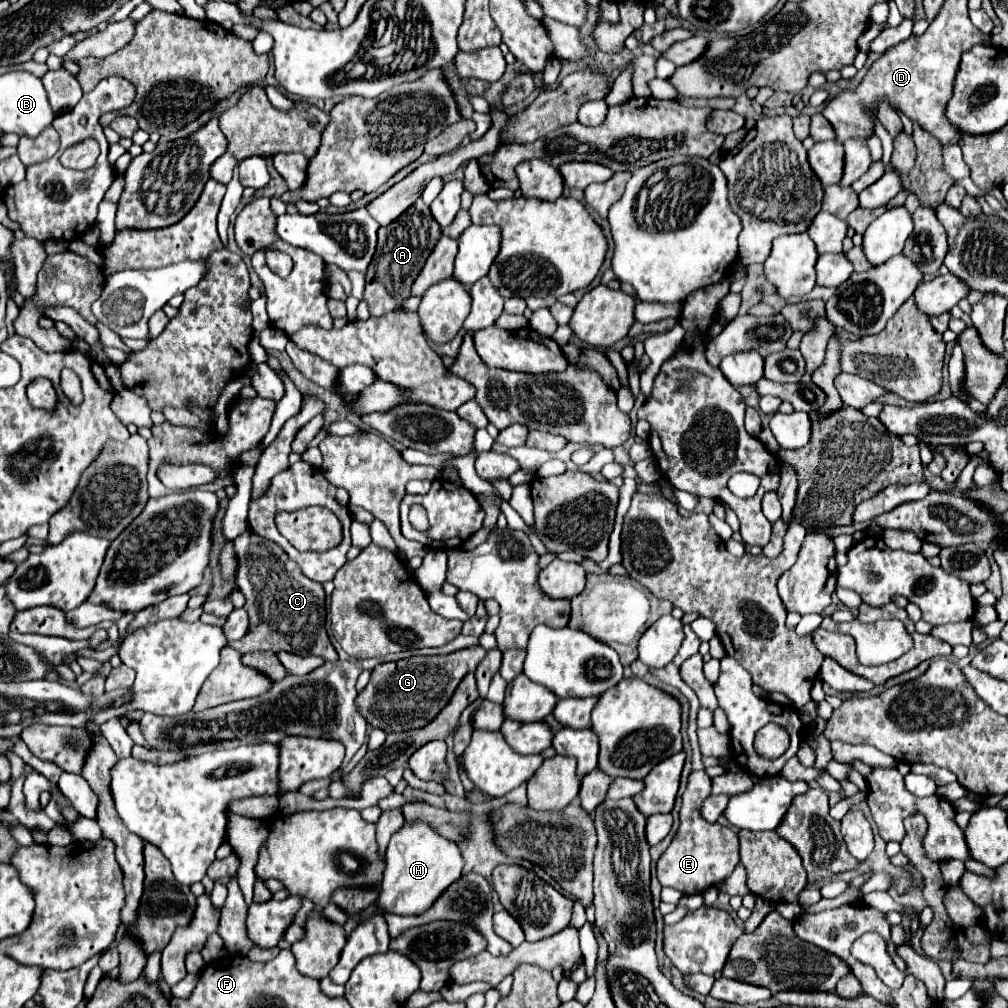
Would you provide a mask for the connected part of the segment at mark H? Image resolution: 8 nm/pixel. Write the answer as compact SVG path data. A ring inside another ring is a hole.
M405 821L405 825L397 833L393 833L387 847L387 867L379 905L389 913L419 915L429 909L453 881L461 877L461 871L463 857L457 843L433 831L425 821Z

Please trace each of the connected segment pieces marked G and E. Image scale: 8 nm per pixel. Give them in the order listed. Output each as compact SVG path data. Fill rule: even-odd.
M477 645L449 655L409 657L393 663L381 663L371 671L371 679L365 691L357 695L357 707L373 727L383 729L385 733L421 729L439 715L439 711L453 697L461 679L469 671L477 669L485 653L487 651Z
M693 771L689 775L687 789L683 793L681 807L681 827L667 847L667 851L657 861L657 877L663 887L673 887L683 895L703 893L707 887L721 885L739 863L739 839L731 827L719 823L707 823L701 817L701 805L705 797L711 795L711 779L705 771Z

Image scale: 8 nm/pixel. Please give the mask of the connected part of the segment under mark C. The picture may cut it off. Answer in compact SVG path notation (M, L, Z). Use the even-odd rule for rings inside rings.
M245 531L233 539L233 549L237 555L235 581L239 591L247 597L245 609L249 613L249 635L239 641L229 641L229 647L239 649L239 653L249 651L287 651L293 655L319 655L327 661L337 661L337 651L333 649L329 635L325 631L325 591L321 583L309 581L299 565L289 559L289 555L273 541Z

